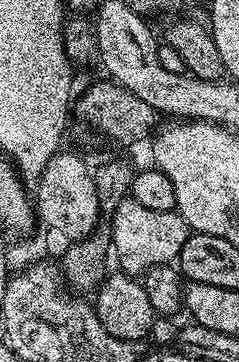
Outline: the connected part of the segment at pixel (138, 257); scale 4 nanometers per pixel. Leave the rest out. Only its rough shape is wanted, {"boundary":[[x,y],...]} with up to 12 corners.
{"boundary":[[129,196],[111,212],[123,273],[175,263],[190,233],[175,209]]}

